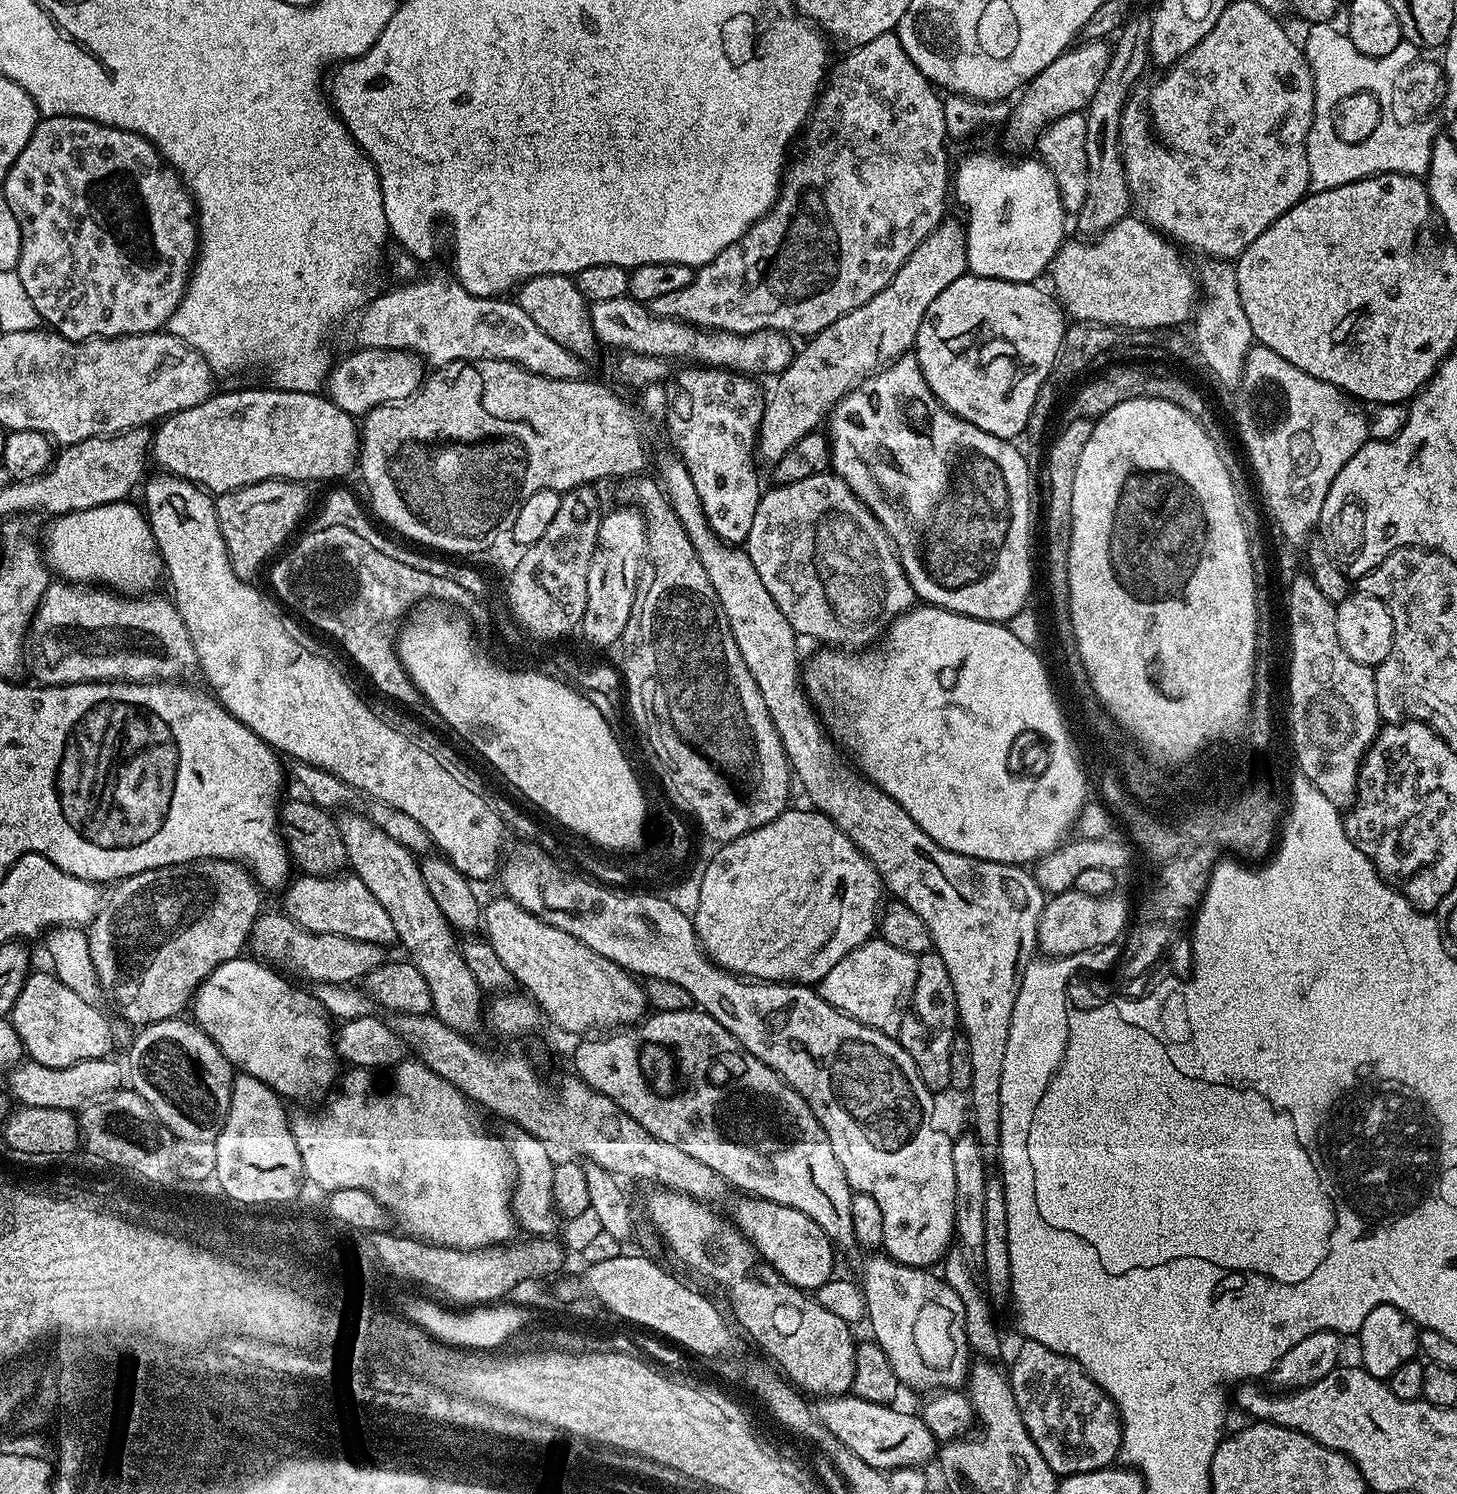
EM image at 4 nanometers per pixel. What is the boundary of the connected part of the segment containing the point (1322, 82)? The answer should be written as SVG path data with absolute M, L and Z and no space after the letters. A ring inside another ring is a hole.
M1331 23L1314 24L1307 30L1308 37L1302 40L1304 57L1308 60L1308 65L1316 78L1316 93L1314 94L1314 114L1312 115L1312 125L1310 134L1306 138L1306 162L1310 162L1310 188L1312 192L1321 192L1334 186L1342 186L1350 182L1358 182L1367 176L1377 176L1379 172L1393 172L1394 174L1406 174L1407 176L1427 177L1428 167L1432 165L1432 146L1436 143L1437 136L1433 132L1428 132L1428 128L1396 128L1396 120L1392 120L1392 80L1396 80L1396 72L1406 70L1411 64L1418 60L1418 50L1412 44L1401 42L1390 50L1390 54L1385 56L1367 56L1350 42L1350 38L1343 32L1335 32Z

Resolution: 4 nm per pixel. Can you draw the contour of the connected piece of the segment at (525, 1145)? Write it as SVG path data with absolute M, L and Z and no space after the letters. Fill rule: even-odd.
M511 1127L510 1136L506 1138L508 1152L515 1166L516 1179L512 1196L512 1212L517 1225L534 1238L553 1237L560 1228L560 1215L553 1202L555 1159L552 1160L549 1145L542 1143L528 1132ZM556 1231L556 1233L554 1233Z

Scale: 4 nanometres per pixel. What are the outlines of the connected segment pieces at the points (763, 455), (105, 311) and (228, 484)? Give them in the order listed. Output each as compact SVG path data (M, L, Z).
M945 218L924 238L914 254L906 258L902 270L894 274L886 290L878 290L866 306L858 306L850 310L850 314L842 314L838 322L816 333L801 352L799 349L793 355L790 366L775 377L776 389L772 396L770 392L760 423L759 459L769 462L782 459L794 442L817 431L833 406L860 381L875 376L899 356L911 353L918 338L918 326L922 326L922 318L926 318L930 302L934 302L950 282L967 272L965 225Z
M45 116L37 119L34 134L30 134L22 154L18 154L14 166L8 171L2 191L6 194L10 214L18 218L18 230L22 234L22 250L16 273L22 278L26 298L30 298L34 310L38 310L41 321L51 331L67 340L109 340L115 336L138 336L147 332L159 332L167 325L170 314L174 314L174 310L182 302L188 277L194 267L198 251L198 224L194 219L197 211L192 193L185 188L180 175L145 136L77 116Z
M263 386L264 388L240 388L237 392L220 392L208 397L206 402L198 406L190 406L190 410L185 412L175 412L173 416L163 417L162 423L155 429L152 437L152 447L150 449L151 459L164 464L165 473L181 476L184 480L189 480L199 484L205 492L209 494L219 494L221 492L236 492L240 488L245 488L258 482L267 480L294 480L297 482L309 482L308 480L336 480L339 476L344 476L348 471L357 467L360 458L360 433L357 421L346 410L342 410L327 395L320 392L287 392L281 388Z

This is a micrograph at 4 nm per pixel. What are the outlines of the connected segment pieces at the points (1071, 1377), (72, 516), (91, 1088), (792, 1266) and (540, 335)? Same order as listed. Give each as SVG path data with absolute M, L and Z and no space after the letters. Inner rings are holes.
M1024 1340L1021 1345L1012 1360L1012 1393L1022 1414L1022 1422L1026 1422L1030 1438L1034 1438L1034 1446L1038 1446L1038 1450L1042 1450L1042 1458L1046 1458L1046 1466L1050 1466L1050 1470L1054 1470L1060 1478L1109 1467L1119 1457L1122 1442L1120 1413L1116 1404L1069 1356L1042 1346L1042 1342Z
M119 500L55 517L48 528L48 541L42 544L49 569L55 575L57 572L61 581L103 586L125 596L155 593L156 583L165 575L164 560L147 515L137 505L136 508L128 500Z
M90 1058L89 1060L76 1060L74 1066L62 1066L51 1068L42 1066L38 1062L28 1060L21 1062L7 1073L6 1085L13 1101L19 1102L23 1107L33 1108L57 1108L58 1110L76 1110L81 1106L97 1099L103 1098L110 1092L117 1091L121 1087L122 1068L112 1061L112 1058Z
M745 1195L740 1199L744 1200L740 1200L736 1204L736 1217L734 1217L736 1227L756 1247L759 1259L771 1266L786 1283L793 1284L795 1288L801 1290L817 1290L828 1280L833 1279L832 1252L834 1253L834 1245L832 1239L822 1230L822 1226L818 1226L818 1222L806 1218L806 1214L802 1214L802 1210L782 1206L778 1202L770 1202L750 1195Z
M452 274L428 276L425 280L419 280L401 283L396 286L400 288L394 289L393 292L369 299L368 303L355 313L356 329L353 330L352 336L360 348L397 348L415 352L421 360L432 366L453 364L459 360L505 360L546 378L579 380L585 375L585 361L566 350L566 346L558 346L558 342L554 342L550 334L538 330L538 325L530 319L526 310L522 310L520 304L508 298L470 294Z

